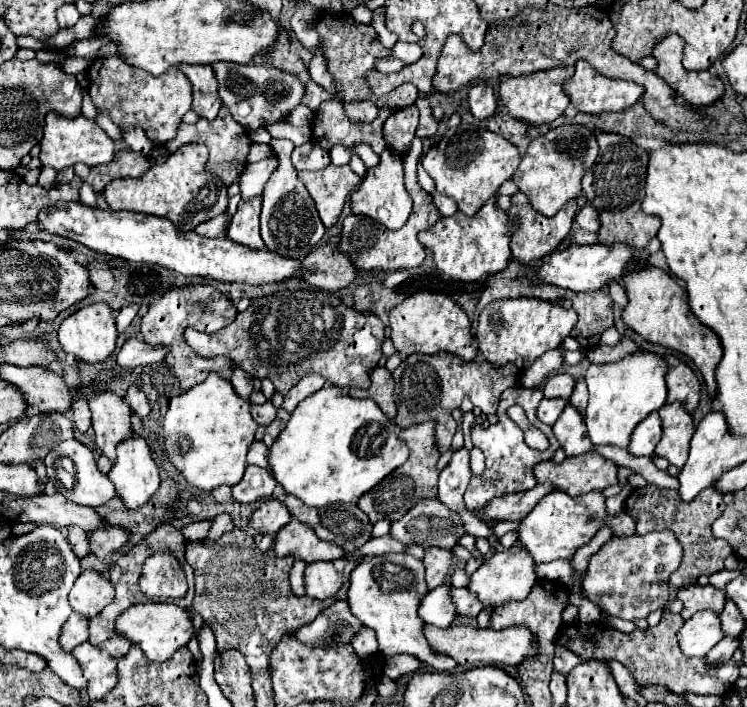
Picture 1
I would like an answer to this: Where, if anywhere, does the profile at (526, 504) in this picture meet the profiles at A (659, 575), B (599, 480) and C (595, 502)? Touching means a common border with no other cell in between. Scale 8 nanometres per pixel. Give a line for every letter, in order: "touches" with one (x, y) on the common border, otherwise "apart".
A: apart
B: touches (549, 482)
C: touches (537, 504)

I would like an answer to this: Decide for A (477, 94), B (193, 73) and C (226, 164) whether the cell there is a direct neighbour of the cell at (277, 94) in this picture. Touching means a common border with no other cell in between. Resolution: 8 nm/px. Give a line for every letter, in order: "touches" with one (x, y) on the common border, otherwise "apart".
A: apart
B: touches (217, 84)
C: touches (235, 119)

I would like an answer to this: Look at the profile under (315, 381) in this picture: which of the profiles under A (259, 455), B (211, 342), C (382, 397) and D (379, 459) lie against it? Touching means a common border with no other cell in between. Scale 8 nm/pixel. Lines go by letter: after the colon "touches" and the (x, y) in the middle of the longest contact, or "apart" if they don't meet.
A: apart
B: touches (304, 376)
C: apart
D: touches (308, 396)

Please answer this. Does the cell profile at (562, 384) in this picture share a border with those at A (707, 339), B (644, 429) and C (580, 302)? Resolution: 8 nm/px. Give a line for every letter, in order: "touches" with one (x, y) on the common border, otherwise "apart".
A: apart
B: apart
C: apart

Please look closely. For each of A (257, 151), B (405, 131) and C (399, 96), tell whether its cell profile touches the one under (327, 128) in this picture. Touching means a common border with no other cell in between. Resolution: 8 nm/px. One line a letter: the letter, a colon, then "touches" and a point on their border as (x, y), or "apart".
A: apart
B: touches (383, 127)
C: touches (389, 106)

